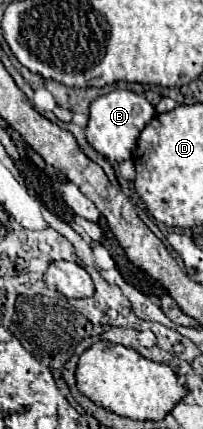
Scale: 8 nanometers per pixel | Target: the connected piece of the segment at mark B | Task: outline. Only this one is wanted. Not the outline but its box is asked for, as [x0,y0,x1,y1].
[87,90,155,160]

